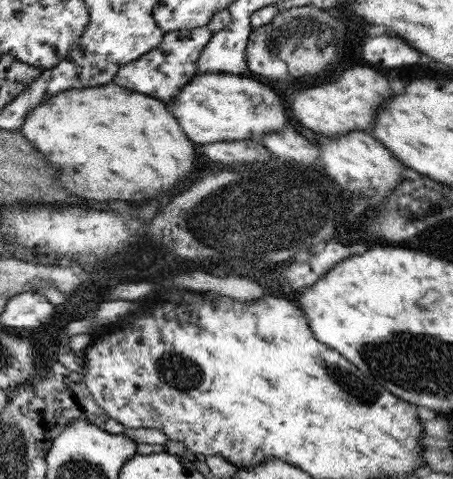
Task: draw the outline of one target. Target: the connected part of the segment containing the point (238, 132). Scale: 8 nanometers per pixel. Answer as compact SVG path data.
M199 73L180 90L170 105L174 117L193 143L215 141L242 141L251 139L261 143L269 133L280 131L288 125L282 99L266 85L250 81L245 75L227 73Z

